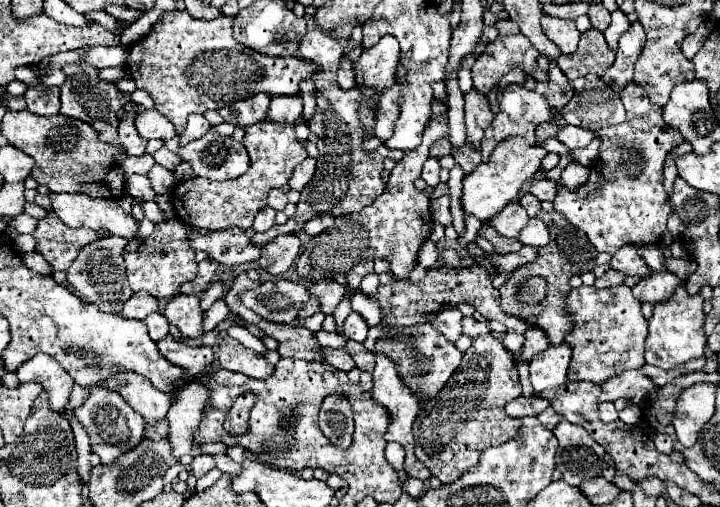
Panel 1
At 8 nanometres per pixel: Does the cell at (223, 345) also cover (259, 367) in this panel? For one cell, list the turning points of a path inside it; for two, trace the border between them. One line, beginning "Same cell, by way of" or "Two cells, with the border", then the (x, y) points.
Same cell, by way of (241, 357)

